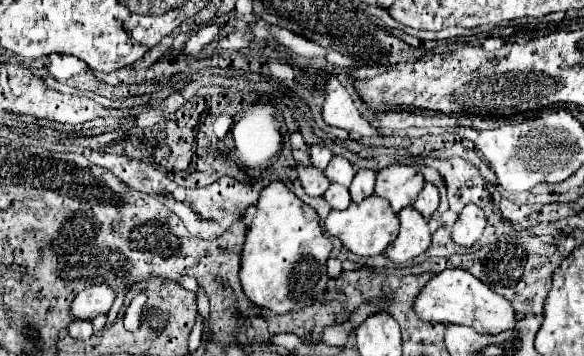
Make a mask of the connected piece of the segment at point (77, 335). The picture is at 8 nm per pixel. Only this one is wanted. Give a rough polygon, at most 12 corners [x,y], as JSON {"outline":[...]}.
{"outline":[[73,320],[67,330],[75,340],[93,336],[91,320]]}

